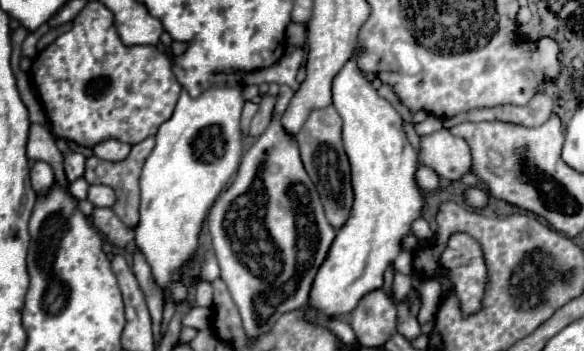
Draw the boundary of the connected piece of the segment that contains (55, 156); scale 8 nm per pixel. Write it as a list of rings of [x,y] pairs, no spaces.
[[[32,124],[30,126],[30,136],[28,136],[28,146],[26,146],[26,156],[36,162],[36,160],[46,160],[54,168],[54,178],[60,182],[60,186],[66,186],[66,174],[64,174],[64,158],[50,134],[50,130],[42,124]]]

